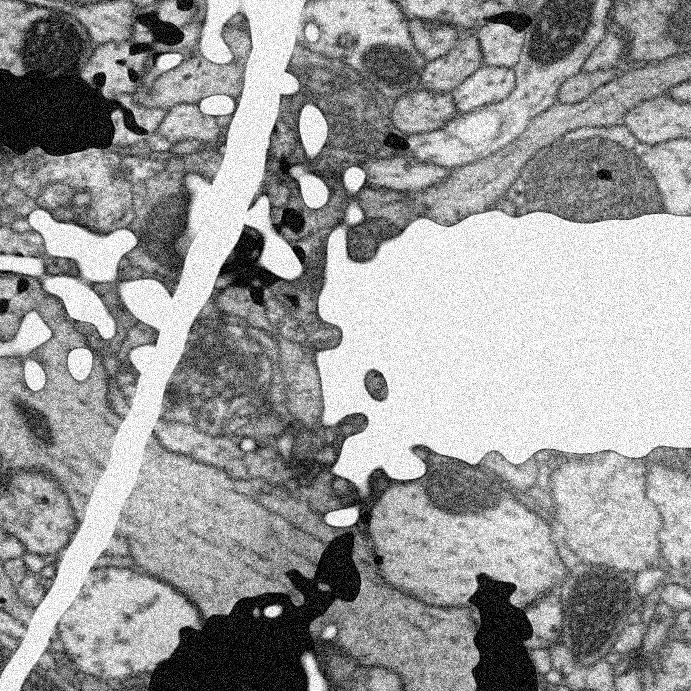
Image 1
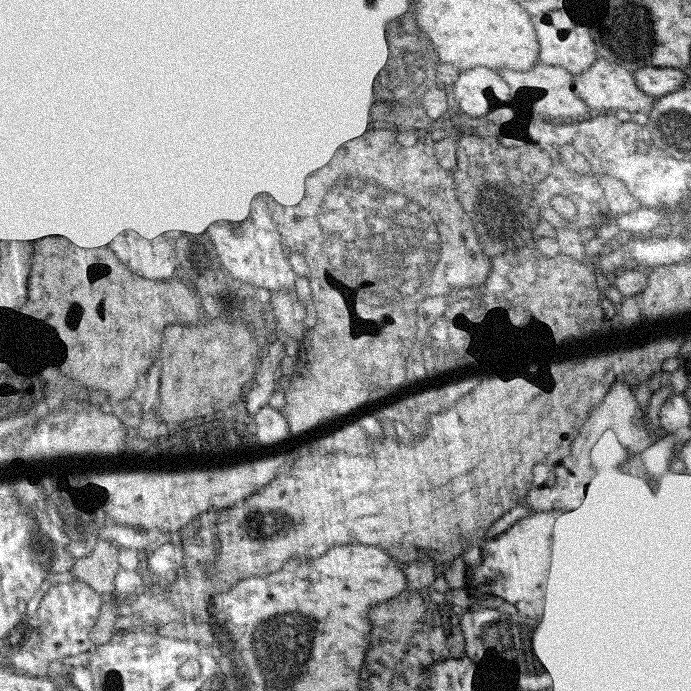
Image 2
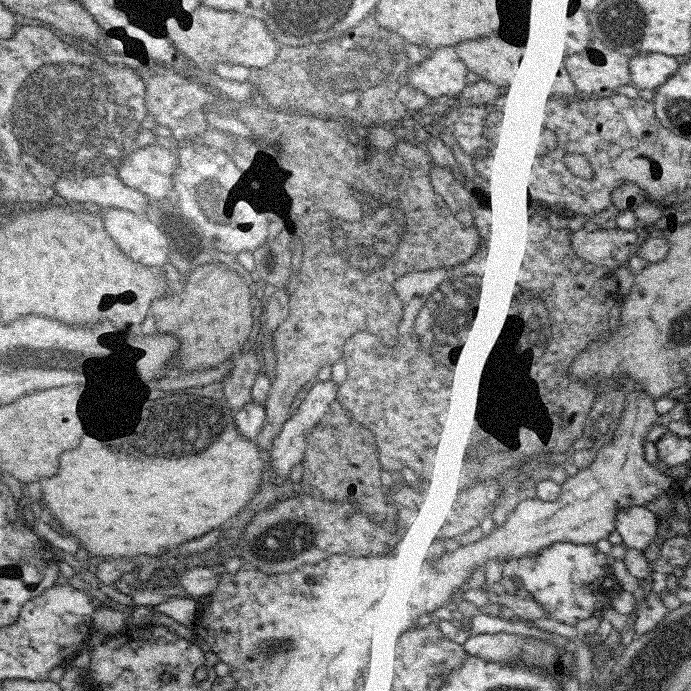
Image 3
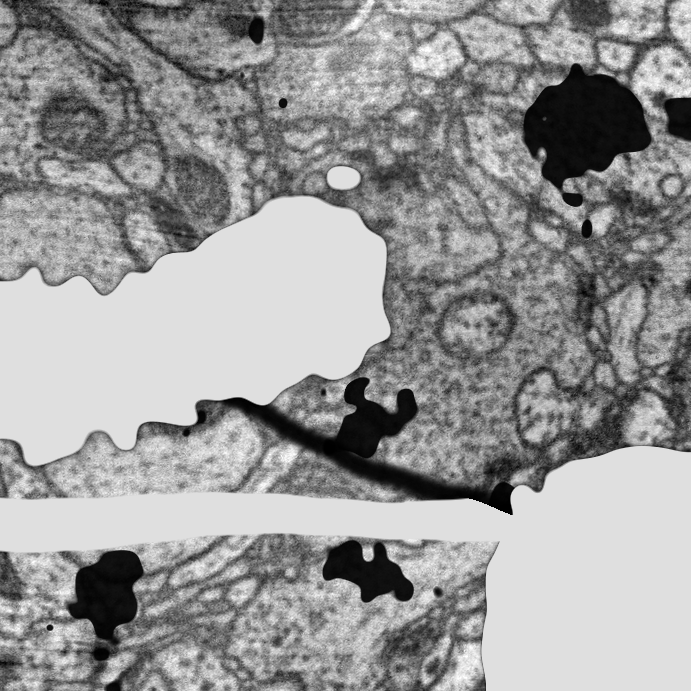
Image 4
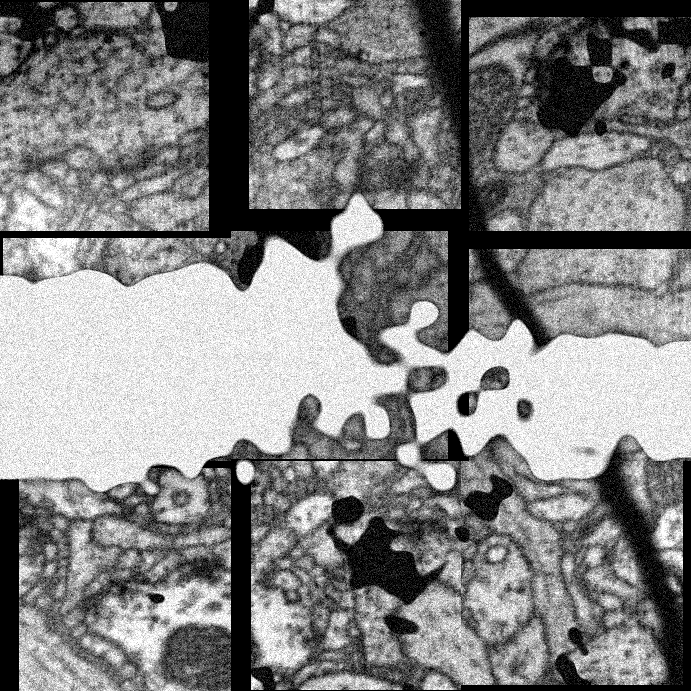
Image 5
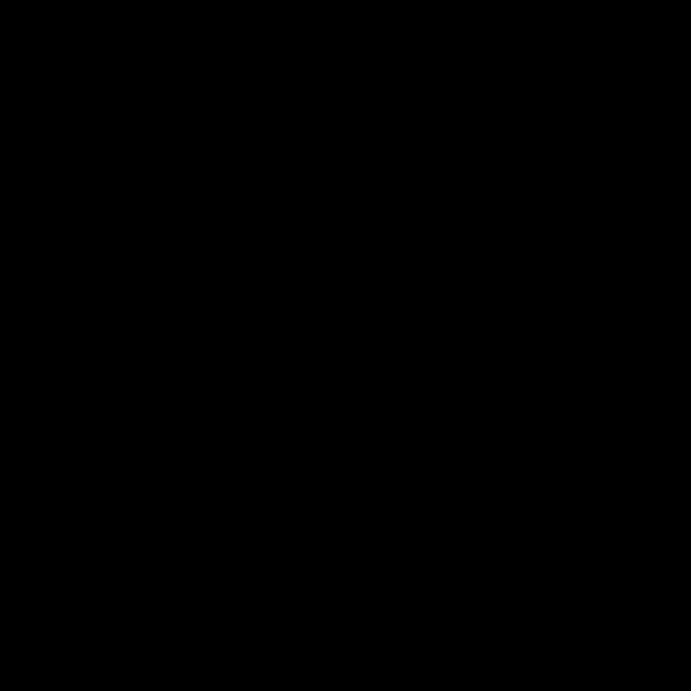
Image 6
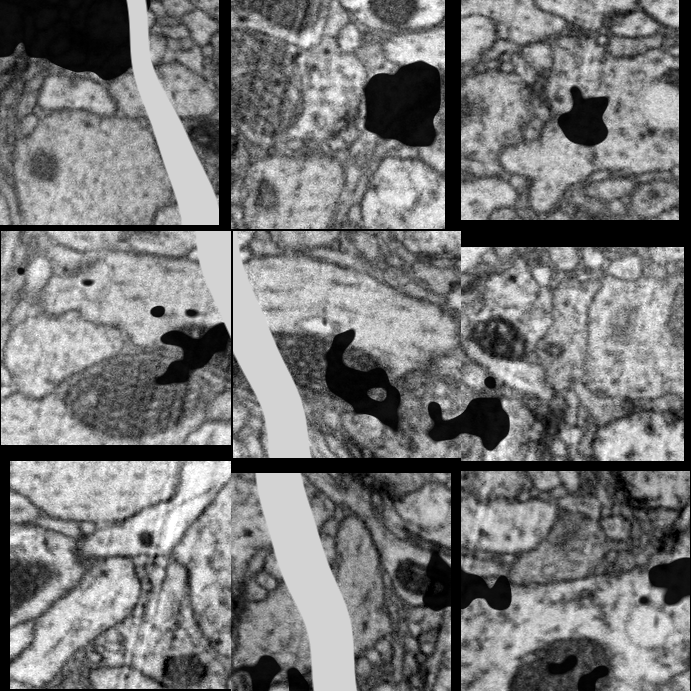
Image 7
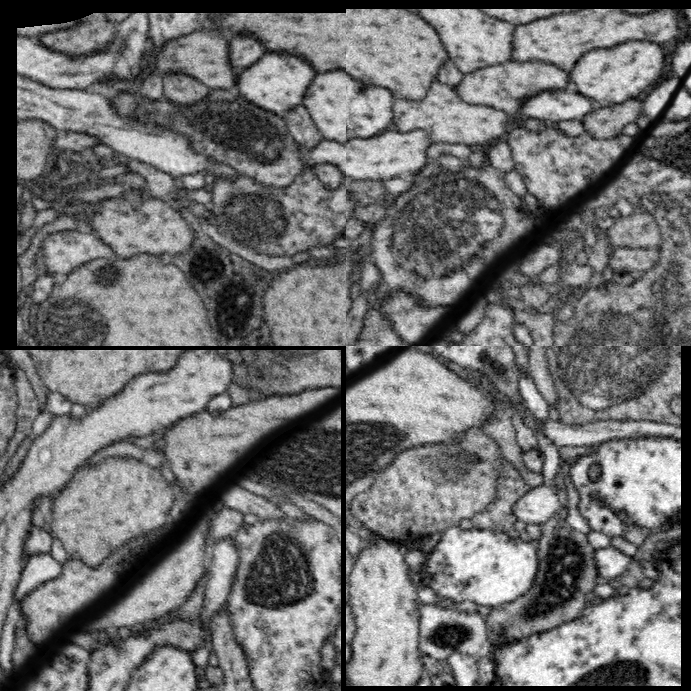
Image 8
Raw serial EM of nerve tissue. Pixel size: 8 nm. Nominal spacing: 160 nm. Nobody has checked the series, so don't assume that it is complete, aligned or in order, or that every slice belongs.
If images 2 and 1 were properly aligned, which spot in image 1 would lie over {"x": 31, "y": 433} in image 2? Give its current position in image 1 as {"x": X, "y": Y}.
{"x": 654, "y": 484}

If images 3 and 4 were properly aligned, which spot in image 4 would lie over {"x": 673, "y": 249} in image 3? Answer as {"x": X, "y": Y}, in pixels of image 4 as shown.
{"x": 648, "y": 246}

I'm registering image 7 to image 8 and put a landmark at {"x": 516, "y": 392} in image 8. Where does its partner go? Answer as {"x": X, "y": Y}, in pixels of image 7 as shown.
{"x": 531, "y": 361}

